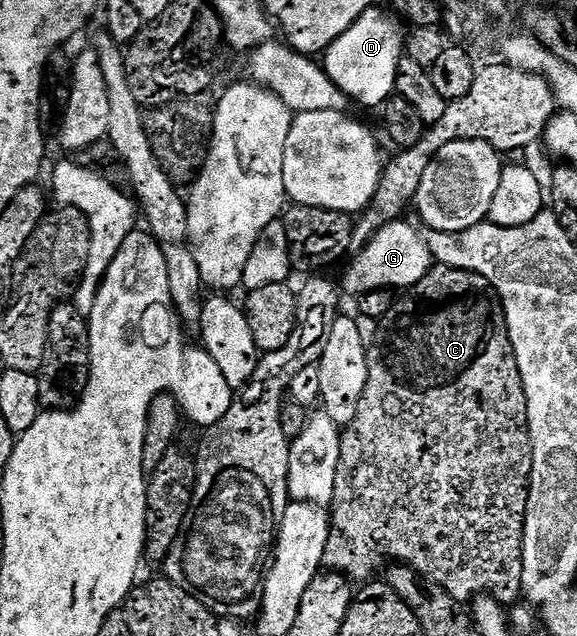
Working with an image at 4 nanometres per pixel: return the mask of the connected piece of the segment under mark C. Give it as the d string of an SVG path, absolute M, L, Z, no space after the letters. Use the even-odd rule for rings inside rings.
M440 264L430 266L427 276L423 276L423 280L408 287L402 294L405 295L402 298L400 295L394 301L387 316L380 318L378 334L367 347L367 384L363 388L355 420L344 427L341 435L339 468L335 472L335 496L328 511L329 539L325 549L324 569L334 574L344 574L350 580L369 580L374 577L373 569L384 558L393 558L389 560L407 565L427 581L442 586L456 602L469 604L478 596L488 596L506 608L512 607L522 597L523 540L533 467L533 445L529 435L527 396L519 376L519 364L511 344L505 310L501 307L501 297L483 276L470 270Z

